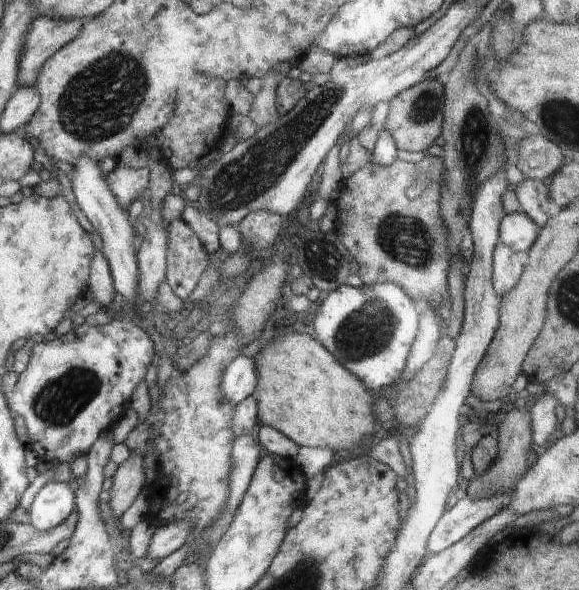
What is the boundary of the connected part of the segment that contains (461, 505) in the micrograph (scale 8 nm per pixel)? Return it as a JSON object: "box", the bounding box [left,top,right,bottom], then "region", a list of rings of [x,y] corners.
{"box":[428,493,511,554],"region":[[[511,493],[459,500],[452,509],[444,511],[437,521],[428,540],[429,554],[437,554],[458,543],[469,531],[499,514],[510,503],[510,497]]]}

